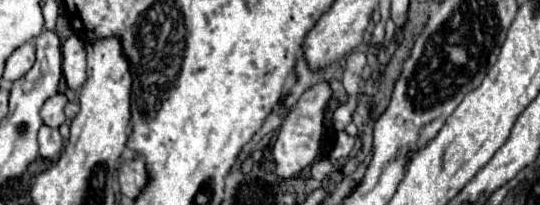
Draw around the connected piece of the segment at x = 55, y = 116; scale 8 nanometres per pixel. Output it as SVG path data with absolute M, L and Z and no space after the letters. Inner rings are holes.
M57 93L55 97L47 99L41 109L43 123L49 127L59 127L61 123L65 123L65 113L63 113L65 103L67 103L67 97L63 93Z

